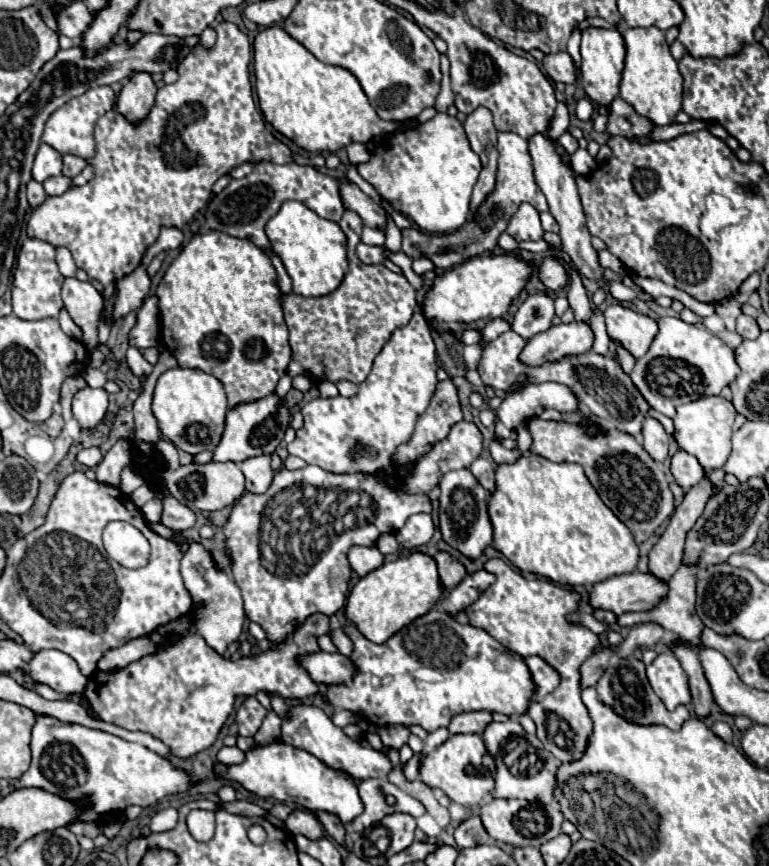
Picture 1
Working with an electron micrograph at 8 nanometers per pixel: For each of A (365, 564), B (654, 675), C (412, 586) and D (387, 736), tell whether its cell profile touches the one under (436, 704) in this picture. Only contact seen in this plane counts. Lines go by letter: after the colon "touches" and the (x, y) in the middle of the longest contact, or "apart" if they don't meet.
A: apart
B: apart
C: touches (390, 635)
D: touches (394, 724)

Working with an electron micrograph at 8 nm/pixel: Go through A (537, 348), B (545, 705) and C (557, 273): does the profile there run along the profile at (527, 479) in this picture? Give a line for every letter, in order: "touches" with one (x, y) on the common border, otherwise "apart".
A: apart
B: touches (549, 579)
C: apart

